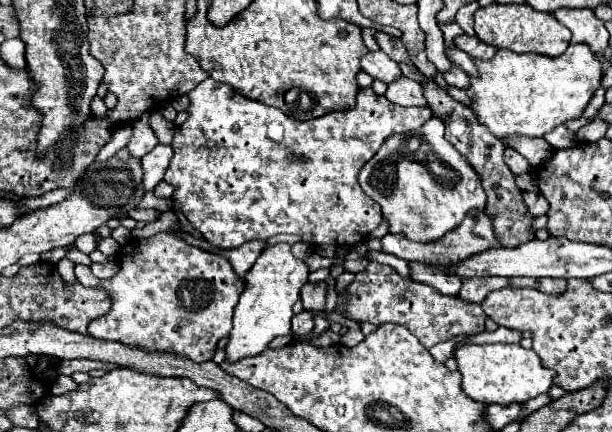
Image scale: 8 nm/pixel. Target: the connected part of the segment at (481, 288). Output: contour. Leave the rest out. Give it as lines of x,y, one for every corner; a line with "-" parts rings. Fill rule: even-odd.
491,276
491,278
471,278
471,280
463,280
463,288
459,292
459,296
465,302
475,302
481,304
483,298
493,292
495,288
505,288
509,284
509,278
499,278
499,276

